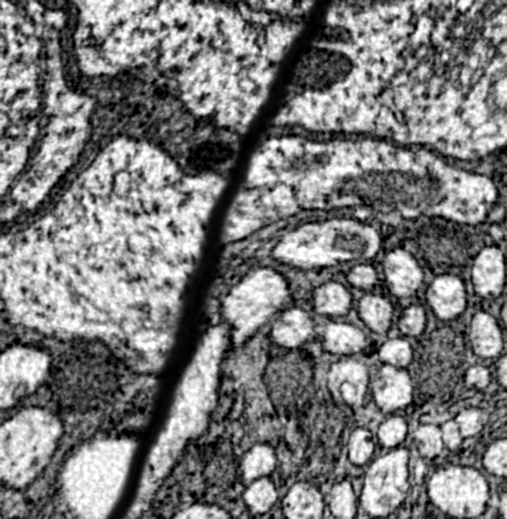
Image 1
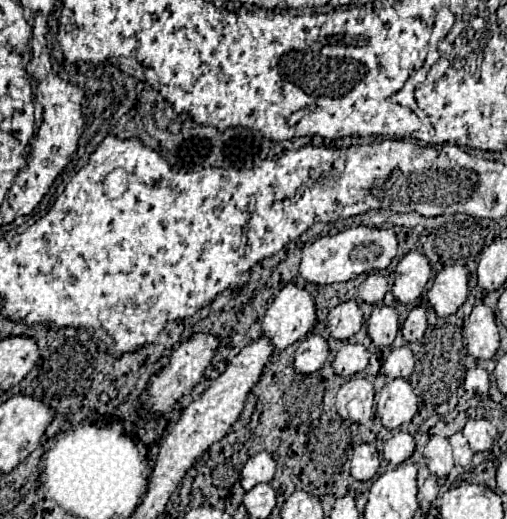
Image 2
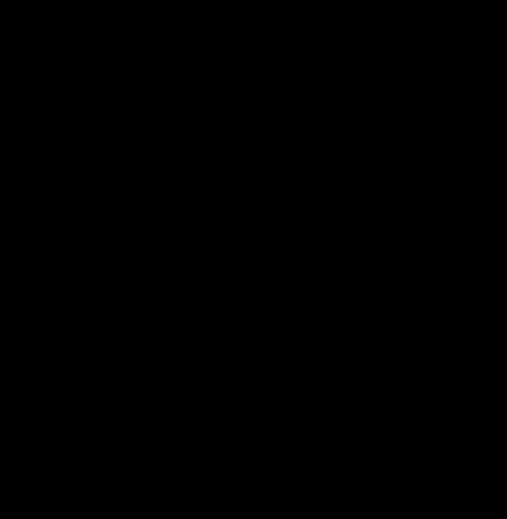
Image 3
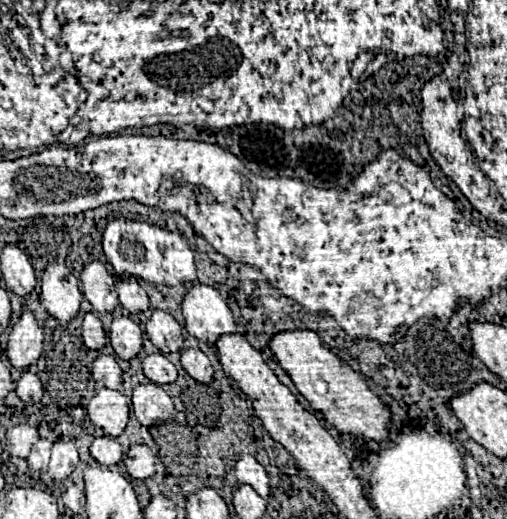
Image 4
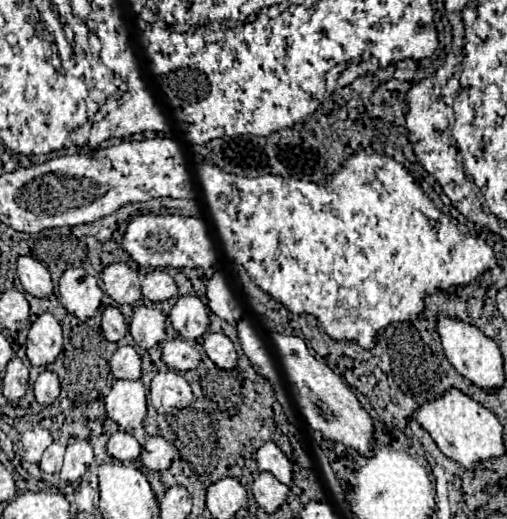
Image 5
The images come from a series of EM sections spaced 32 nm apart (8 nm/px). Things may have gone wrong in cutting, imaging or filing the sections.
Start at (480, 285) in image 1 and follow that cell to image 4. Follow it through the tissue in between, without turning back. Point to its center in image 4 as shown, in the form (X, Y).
(20, 276)

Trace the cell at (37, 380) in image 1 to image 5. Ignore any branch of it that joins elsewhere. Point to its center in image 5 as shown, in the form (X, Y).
(480, 361)

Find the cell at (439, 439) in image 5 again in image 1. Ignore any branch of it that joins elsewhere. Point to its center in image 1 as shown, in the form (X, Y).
(22, 446)

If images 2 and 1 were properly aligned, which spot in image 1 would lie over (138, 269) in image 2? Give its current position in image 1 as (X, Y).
(158, 276)

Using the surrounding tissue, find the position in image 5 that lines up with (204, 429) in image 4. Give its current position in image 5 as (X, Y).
(223, 416)

